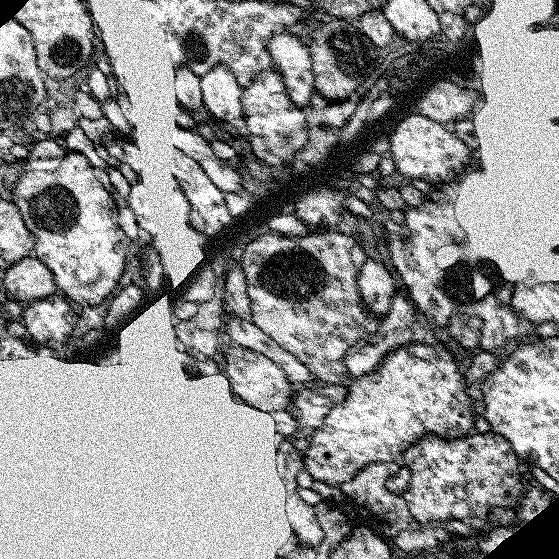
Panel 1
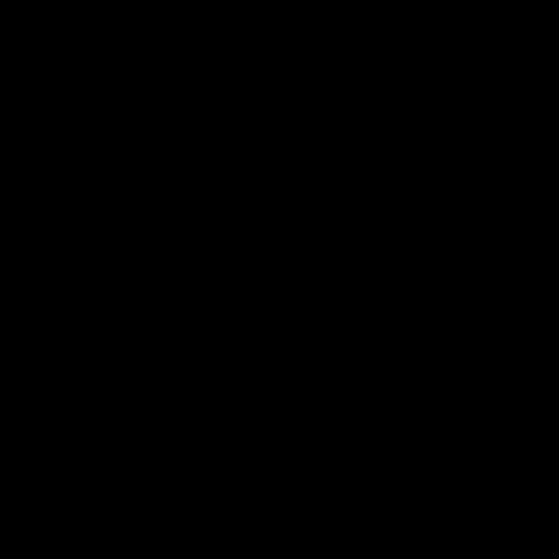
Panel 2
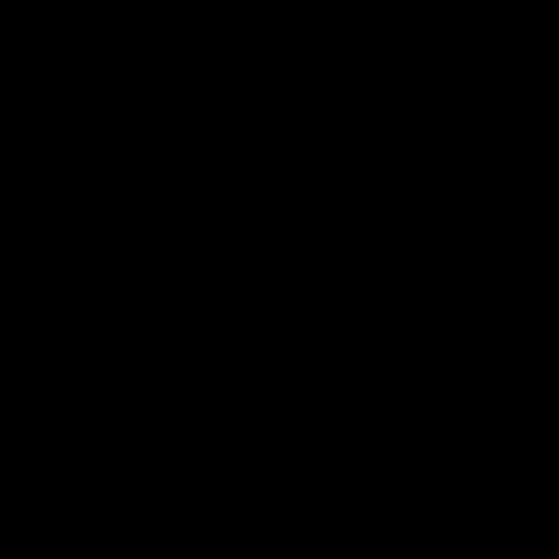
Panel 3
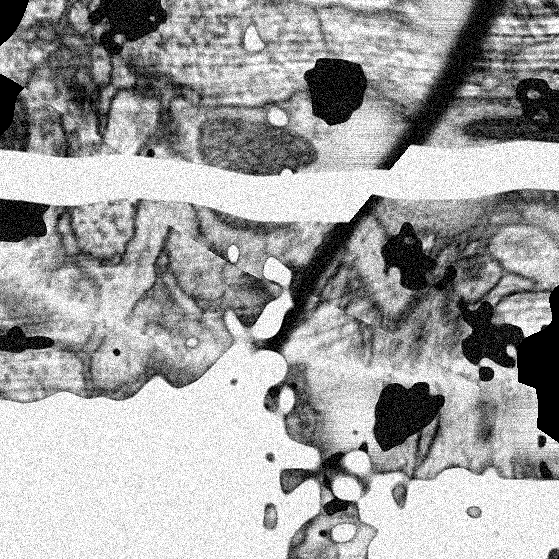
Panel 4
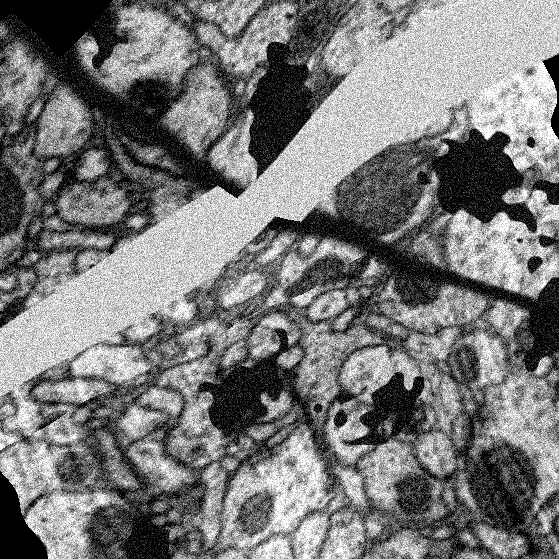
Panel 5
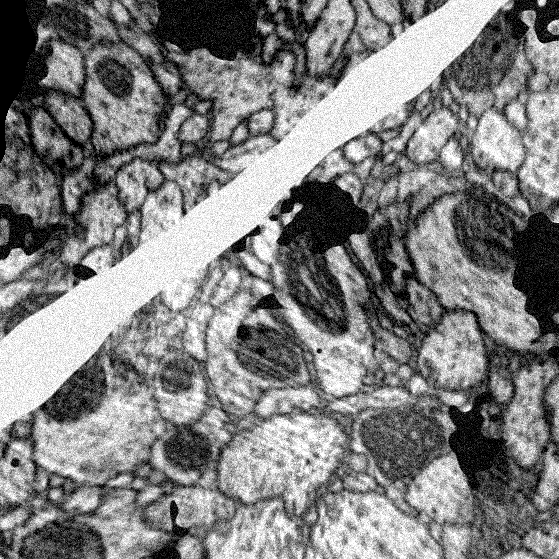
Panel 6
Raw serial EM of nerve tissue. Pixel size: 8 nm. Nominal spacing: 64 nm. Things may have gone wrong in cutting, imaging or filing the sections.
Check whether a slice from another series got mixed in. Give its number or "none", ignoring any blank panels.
4

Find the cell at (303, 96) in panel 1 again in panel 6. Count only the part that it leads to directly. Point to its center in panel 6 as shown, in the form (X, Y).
(358, 149)

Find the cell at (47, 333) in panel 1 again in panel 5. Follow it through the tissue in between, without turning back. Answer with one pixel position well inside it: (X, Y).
(347, 534)

